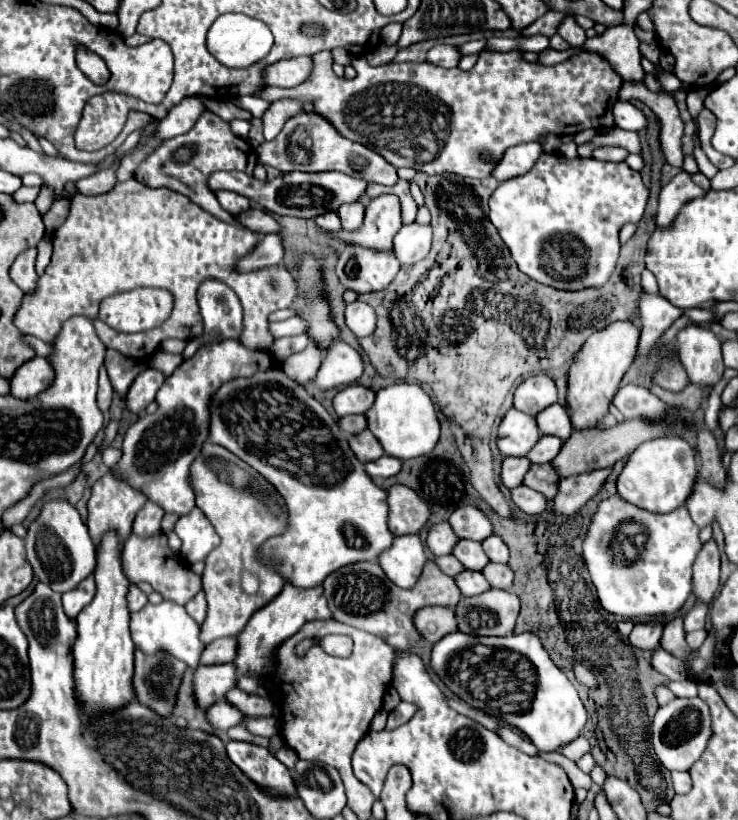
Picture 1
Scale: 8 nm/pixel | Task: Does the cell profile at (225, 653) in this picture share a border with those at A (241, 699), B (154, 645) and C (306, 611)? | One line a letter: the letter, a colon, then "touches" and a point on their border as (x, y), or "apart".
A: apart
B: touches (201, 654)
C: touches (236, 649)

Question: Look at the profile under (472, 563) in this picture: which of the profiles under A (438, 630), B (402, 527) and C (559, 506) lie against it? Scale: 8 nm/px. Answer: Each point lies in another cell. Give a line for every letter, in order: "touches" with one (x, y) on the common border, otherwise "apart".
A: apart
B: apart
C: apart

